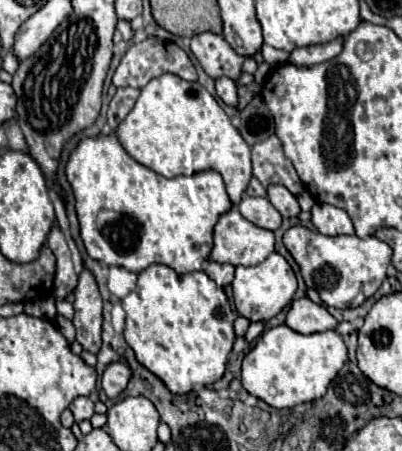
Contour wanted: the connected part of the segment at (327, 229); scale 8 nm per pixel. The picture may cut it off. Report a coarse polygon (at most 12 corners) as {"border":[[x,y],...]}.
{"border":[[316,203],[312,223],[324,235],[354,235],[344,209]]}

